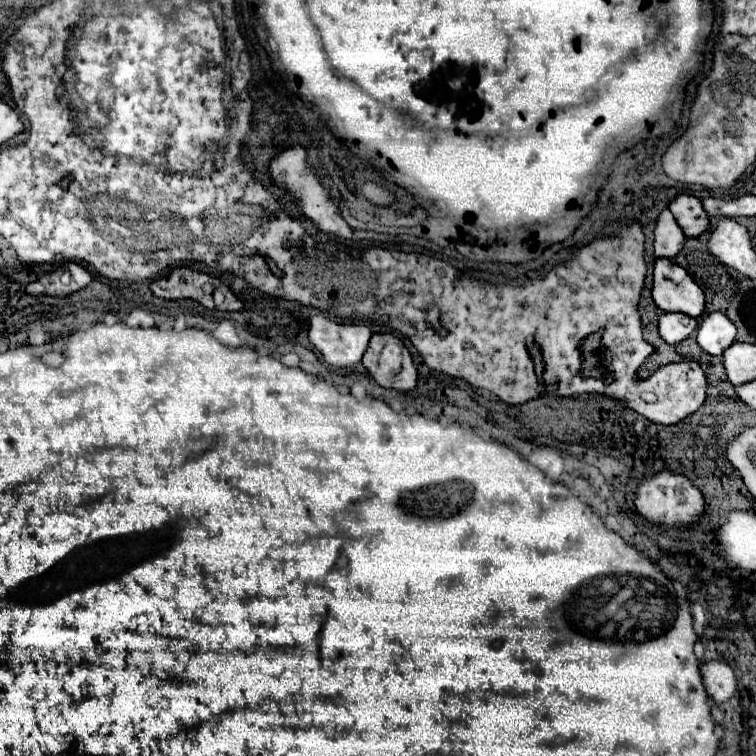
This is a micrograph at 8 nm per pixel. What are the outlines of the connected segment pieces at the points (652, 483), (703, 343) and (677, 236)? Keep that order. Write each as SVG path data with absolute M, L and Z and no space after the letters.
M662 470L652 478L648 478L646 482L638 484L634 492L634 506L652 524L668 528L686 528L700 522L700 514L704 512L704 496L686 476Z
M706 314L698 326L698 344L712 356L722 356L728 346L736 340L736 326L722 314Z
M664 210L658 218L656 230L654 230L654 254L656 258L668 258L672 260L684 246L684 232L680 230L678 222L674 220L670 210Z

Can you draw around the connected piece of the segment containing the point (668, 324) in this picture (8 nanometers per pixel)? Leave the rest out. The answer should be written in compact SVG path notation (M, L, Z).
M662 312L658 318L660 336L668 344L678 344L678 342L686 340L696 330L696 326L698 326L698 320L688 314L682 314L682 312L676 312L676 314Z

